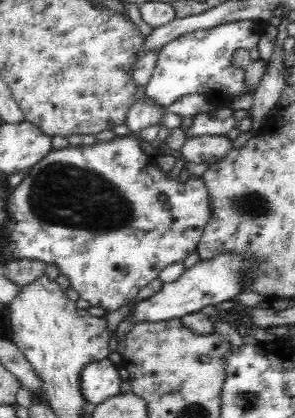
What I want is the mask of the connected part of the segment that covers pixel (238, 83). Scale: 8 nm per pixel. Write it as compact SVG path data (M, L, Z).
M241 19L229 23L222 23L212 29L203 29L186 35L167 43L165 47L157 51L157 61L151 71L149 81L145 83L145 98L155 102L157 106L167 111L175 100L182 98L185 94L204 95L213 107L223 108L227 101L241 93L253 94L245 88L244 71L235 65L231 65L231 58L237 49L247 49L253 61L258 60L257 50L260 37L265 31L266 24L261 21L249 21Z

